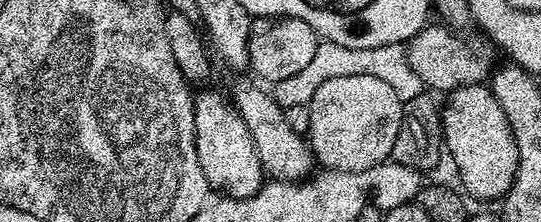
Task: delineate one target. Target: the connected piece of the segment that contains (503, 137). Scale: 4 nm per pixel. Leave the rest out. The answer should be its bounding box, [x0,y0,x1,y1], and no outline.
[442,83,518,200]

